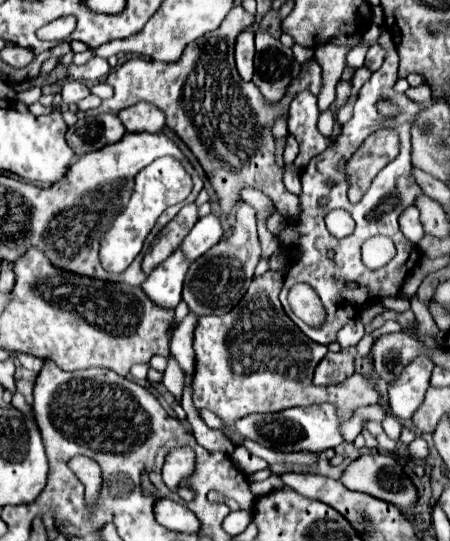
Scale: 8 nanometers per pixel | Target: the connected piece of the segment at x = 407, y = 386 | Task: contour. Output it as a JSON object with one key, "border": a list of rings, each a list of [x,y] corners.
{"border":[[[428,356],[414,358],[404,370],[402,376],[388,388],[390,410],[400,420],[410,420],[416,408],[424,402],[424,394],[430,386],[430,372],[434,364]]]}

